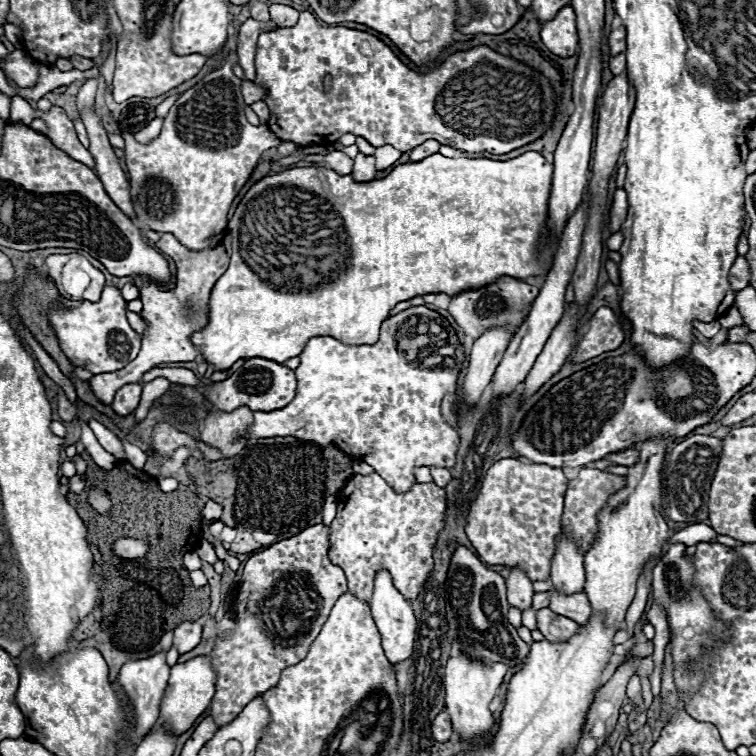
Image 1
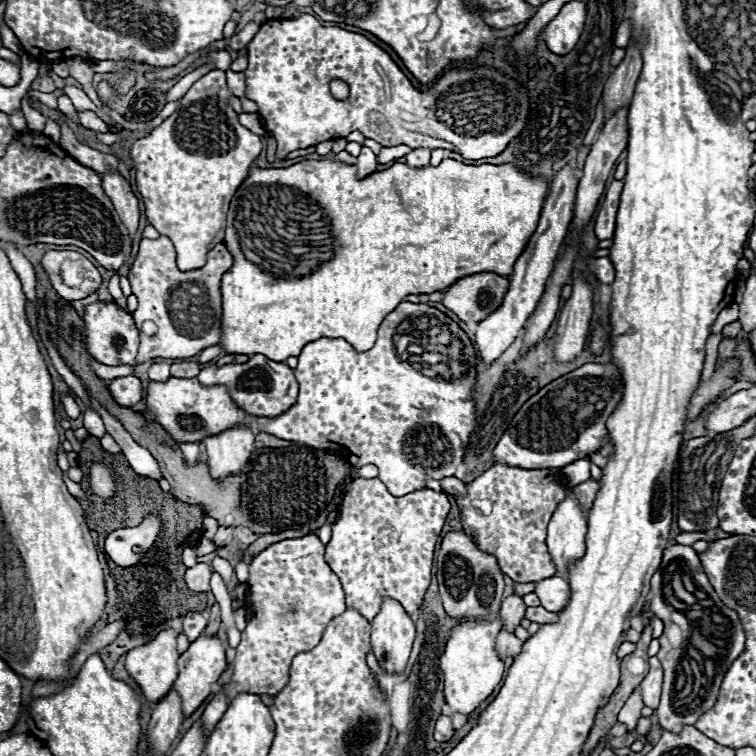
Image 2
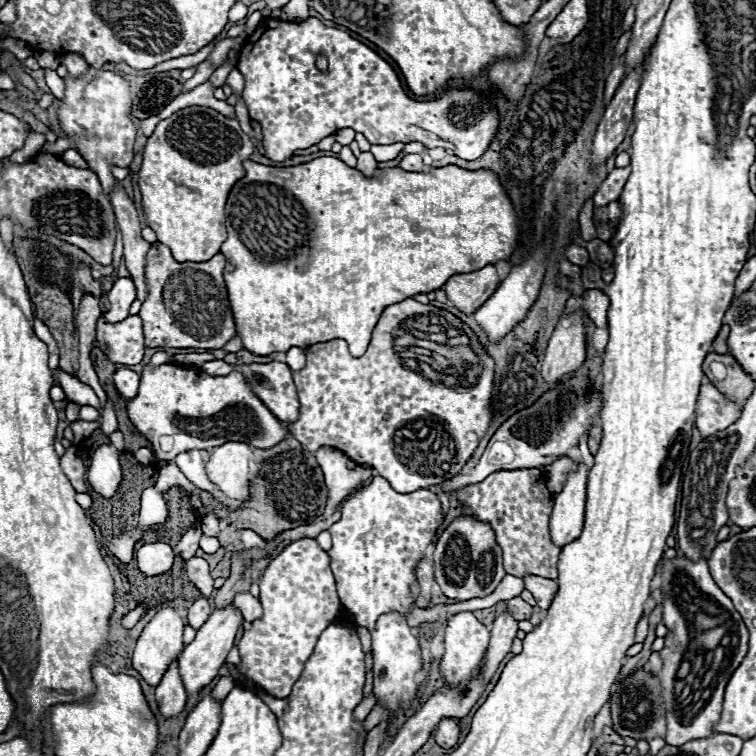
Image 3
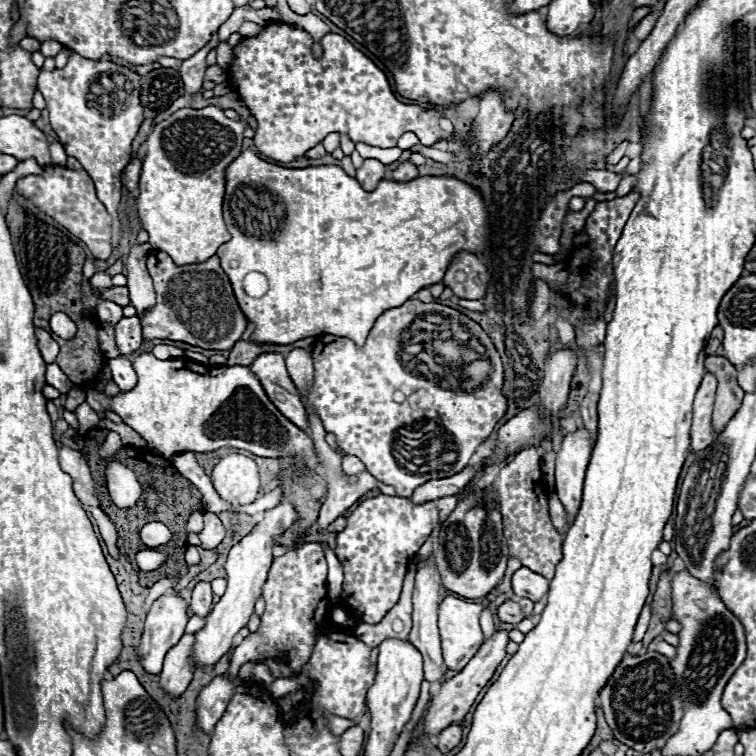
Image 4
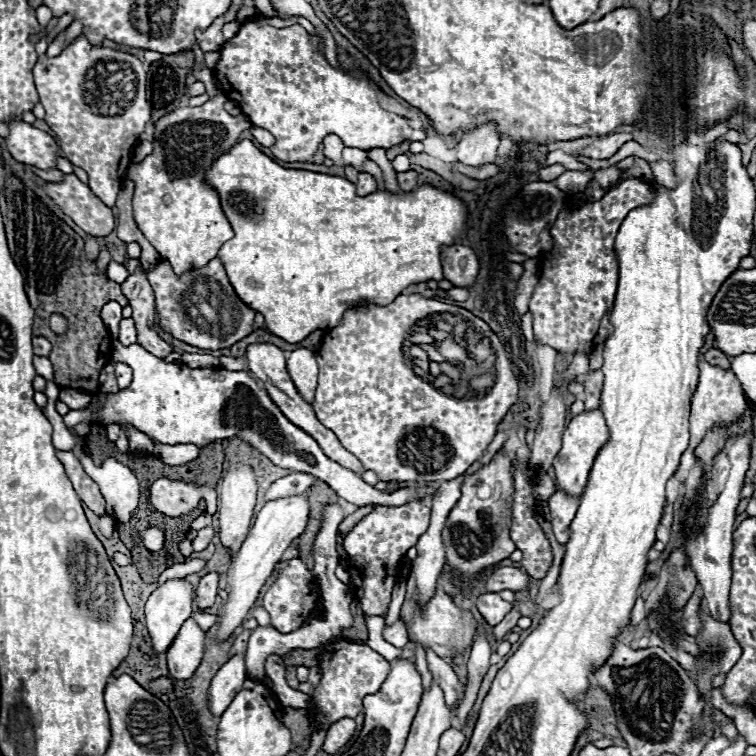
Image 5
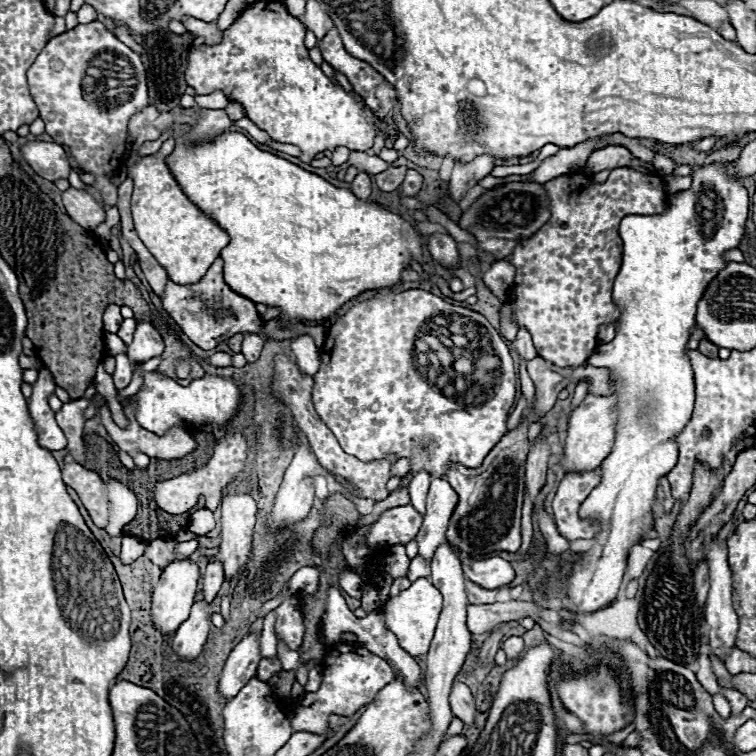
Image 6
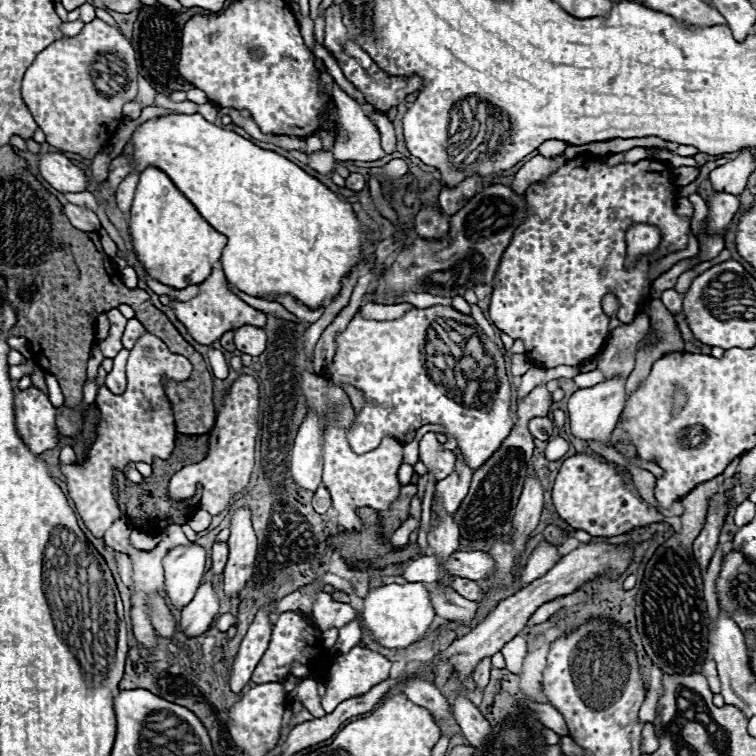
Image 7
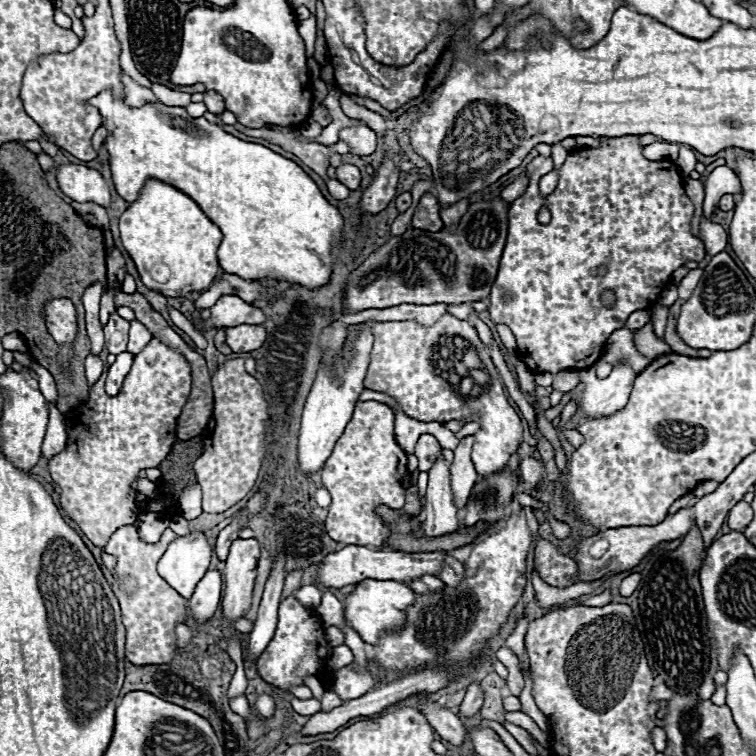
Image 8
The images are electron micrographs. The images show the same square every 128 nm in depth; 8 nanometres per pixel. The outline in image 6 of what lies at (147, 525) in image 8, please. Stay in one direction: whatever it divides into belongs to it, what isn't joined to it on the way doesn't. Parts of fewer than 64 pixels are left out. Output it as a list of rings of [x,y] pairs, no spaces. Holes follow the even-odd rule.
[[[124,536],[122,538],[122,554],[120,554],[120,560],[122,564],[132,564],[136,558],[140,558],[144,554],[148,544],[136,540],[136,538],[130,538],[130,536]]]

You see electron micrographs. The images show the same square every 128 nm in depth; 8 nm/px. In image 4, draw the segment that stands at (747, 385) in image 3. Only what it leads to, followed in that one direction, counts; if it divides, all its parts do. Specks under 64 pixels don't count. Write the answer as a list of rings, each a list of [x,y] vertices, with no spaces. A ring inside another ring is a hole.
[[[706,356],[706,372],[712,372],[718,380],[712,424],[716,432],[722,432],[724,424],[738,412],[744,390],[738,384],[736,368],[724,356]]]

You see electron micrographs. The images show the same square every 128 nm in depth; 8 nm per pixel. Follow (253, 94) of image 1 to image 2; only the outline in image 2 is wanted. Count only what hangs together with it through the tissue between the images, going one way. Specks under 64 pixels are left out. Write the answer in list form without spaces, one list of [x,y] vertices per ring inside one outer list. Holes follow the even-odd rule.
[[[228,72],[228,86],[232,90],[234,96],[238,98],[246,98],[246,82],[244,82],[244,74],[242,72]]]

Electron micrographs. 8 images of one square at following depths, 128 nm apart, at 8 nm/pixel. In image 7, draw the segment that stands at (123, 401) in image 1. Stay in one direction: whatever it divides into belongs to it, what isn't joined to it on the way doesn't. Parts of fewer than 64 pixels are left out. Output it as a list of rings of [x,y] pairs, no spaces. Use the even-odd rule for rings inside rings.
[[[120,350],[118,356],[114,358],[112,372],[106,376],[106,386],[114,394],[120,394],[126,390],[126,368],[124,368],[126,358],[128,358],[128,350]]]

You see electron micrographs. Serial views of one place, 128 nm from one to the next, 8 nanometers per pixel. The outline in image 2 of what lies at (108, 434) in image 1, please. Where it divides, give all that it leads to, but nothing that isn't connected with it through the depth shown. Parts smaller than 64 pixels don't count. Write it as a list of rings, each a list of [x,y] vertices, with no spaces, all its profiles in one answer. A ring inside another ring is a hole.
[[[92,410],[84,412],[84,428],[90,432],[90,436],[96,436],[96,438],[102,438],[106,434],[102,418]]]

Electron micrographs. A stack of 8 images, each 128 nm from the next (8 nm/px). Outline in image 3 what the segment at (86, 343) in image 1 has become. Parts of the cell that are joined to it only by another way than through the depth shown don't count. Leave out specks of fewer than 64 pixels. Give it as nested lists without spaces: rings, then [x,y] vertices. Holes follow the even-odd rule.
[[[100,316],[96,324],[96,340],[112,364],[134,366],[142,362],[146,346],[142,336],[142,320],[138,316],[128,316],[116,324]]]

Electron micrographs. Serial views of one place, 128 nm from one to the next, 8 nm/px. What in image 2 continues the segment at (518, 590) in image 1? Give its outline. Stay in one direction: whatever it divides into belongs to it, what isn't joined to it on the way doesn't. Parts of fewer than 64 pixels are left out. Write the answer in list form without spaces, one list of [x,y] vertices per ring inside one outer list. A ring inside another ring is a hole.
[[[512,592],[508,598],[504,598],[502,608],[500,608],[500,616],[504,618],[504,628],[514,632],[514,628],[520,624],[520,620],[524,618],[524,608],[528,608],[522,600],[520,594]]]

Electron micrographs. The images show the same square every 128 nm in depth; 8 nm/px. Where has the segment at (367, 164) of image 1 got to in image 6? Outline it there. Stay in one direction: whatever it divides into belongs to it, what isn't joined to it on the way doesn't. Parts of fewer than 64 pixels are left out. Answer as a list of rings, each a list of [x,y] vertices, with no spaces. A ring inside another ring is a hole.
[[[360,172],[360,174],[354,178],[354,182],[352,182],[350,190],[352,190],[360,200],[366,200],[366,198],[370,196],[370,192],[372,192],[370,176],[368,176],[368,174],[364,174],[364,172]]]

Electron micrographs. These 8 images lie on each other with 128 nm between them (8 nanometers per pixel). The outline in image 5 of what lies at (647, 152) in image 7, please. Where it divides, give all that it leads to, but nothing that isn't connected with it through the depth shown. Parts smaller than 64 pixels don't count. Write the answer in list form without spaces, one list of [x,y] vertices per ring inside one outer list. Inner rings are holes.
[[[612,166],[612,168],[608,168],[608,170],[596,170],[594,180],[596,180],[598,186],[610,188],[610,186],[614,186],[614,184],[618,182],[618,176],[620,176],[620,170],[618,170],[616,166]]]

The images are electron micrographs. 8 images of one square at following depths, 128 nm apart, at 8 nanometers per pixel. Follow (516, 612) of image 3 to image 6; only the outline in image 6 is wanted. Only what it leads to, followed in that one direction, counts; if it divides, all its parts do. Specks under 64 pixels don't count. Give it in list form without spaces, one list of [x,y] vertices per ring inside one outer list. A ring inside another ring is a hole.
[[[466,582],[466,592],[468,592],[468,602],[470,604],[494,604],[496,602],[496,594],[498,590],[486,590],[486,588],[480,588],[478,584],[474,582]]]

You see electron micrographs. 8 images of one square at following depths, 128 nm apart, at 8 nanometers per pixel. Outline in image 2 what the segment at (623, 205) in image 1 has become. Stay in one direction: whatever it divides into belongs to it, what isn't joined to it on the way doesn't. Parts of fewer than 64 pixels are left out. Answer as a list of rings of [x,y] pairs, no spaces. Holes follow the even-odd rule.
[[[614,180],[606,190],[604,202],[600,206],[600,212],[598,212],[596,224],[594,224],[594,232],[600,240],[606,240],[606,238],[614,236],[614,222],[616,222],[620,192],[622,192],[622,182],[620,180]]]

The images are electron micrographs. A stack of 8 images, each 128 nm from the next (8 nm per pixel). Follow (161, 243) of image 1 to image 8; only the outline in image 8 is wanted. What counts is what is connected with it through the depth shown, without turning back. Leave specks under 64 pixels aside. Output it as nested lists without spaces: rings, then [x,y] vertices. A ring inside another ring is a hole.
[[[222,296],[212,308],[208,308],[208,318],[202,318],[202,310],[194,310],[198,316],[198,326],[206,332],[212,328],[234,328],[236,324],[262,324],[264,312],[238,296]]]

